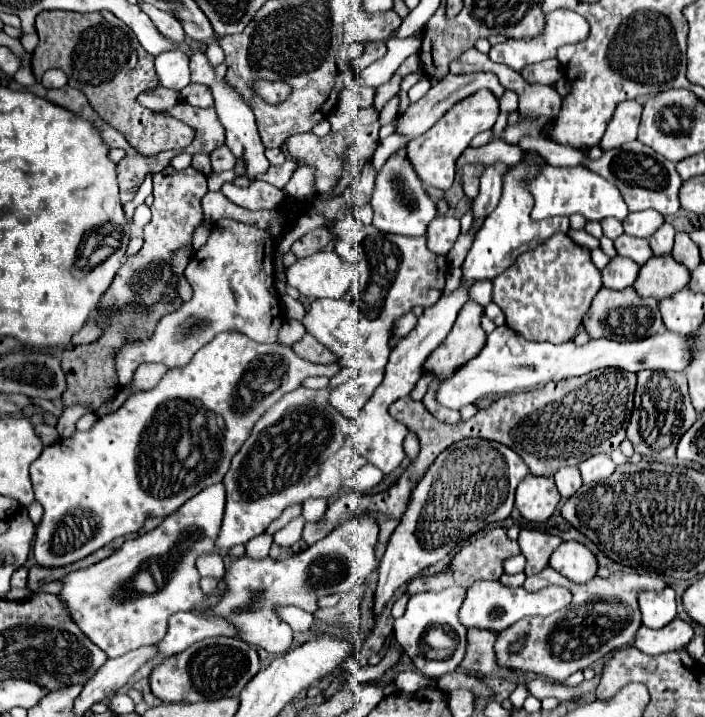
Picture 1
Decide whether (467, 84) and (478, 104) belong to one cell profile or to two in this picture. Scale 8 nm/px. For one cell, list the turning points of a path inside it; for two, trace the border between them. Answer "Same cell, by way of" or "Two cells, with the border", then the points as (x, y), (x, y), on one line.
Two cells, with the border (441, 119), (449, 109), (453, 108), (453, 105), (483, 89), (493, 93), (500, 100)

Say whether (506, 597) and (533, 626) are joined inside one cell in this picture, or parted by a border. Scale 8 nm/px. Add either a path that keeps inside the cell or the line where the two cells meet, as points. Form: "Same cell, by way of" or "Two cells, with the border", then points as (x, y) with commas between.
Two cells, with the border (498, 632), (508, 629), (511, 625), (517, 624), (517, 621), (525, 617), (549, 616), (568, 607)

